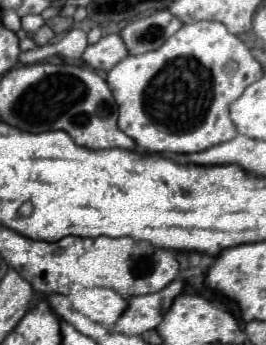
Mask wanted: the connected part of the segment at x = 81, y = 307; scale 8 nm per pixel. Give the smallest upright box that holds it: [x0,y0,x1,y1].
[64,287,126,325]

